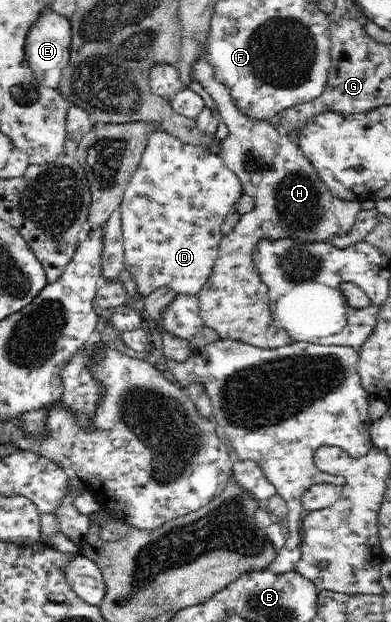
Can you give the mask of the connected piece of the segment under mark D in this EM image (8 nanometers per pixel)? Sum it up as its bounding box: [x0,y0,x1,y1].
[121,133,246,299]

